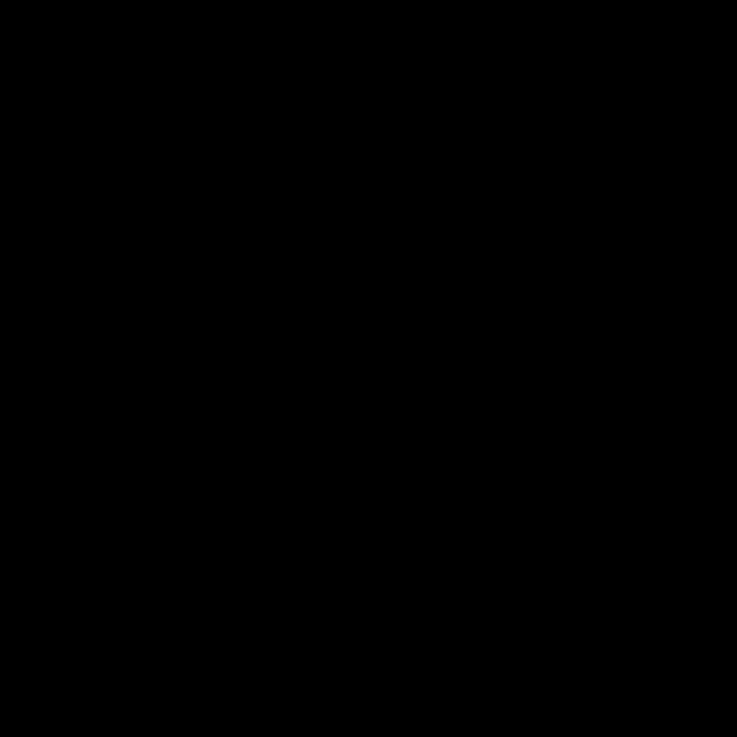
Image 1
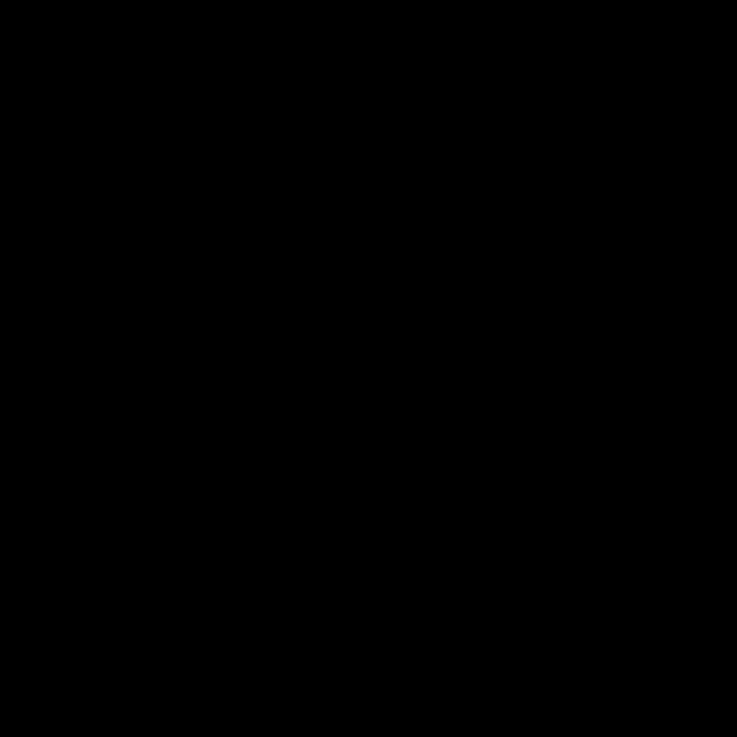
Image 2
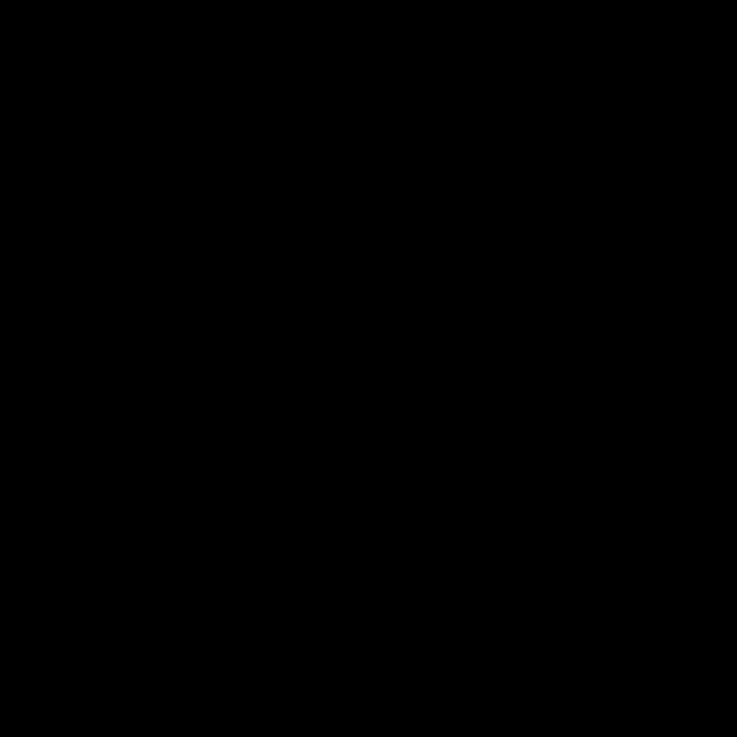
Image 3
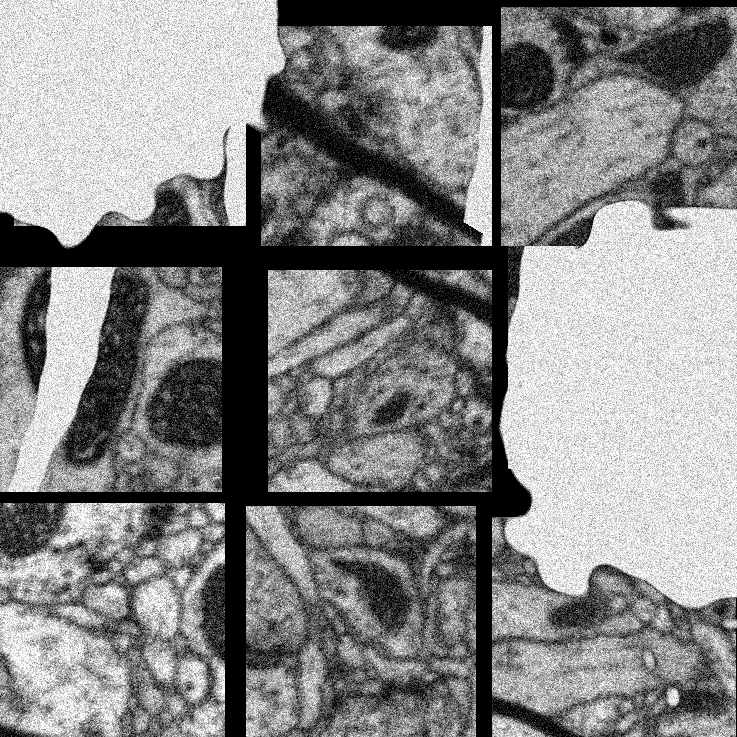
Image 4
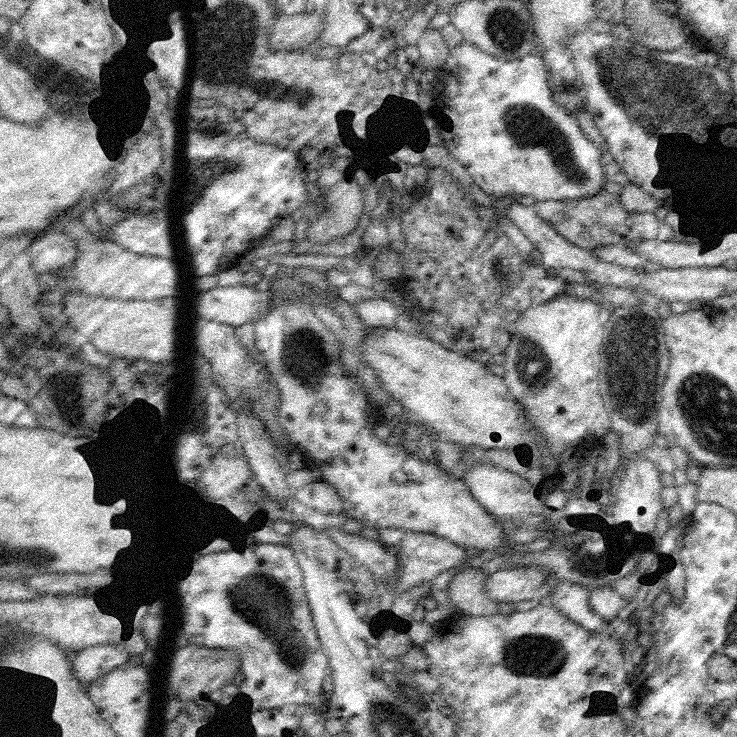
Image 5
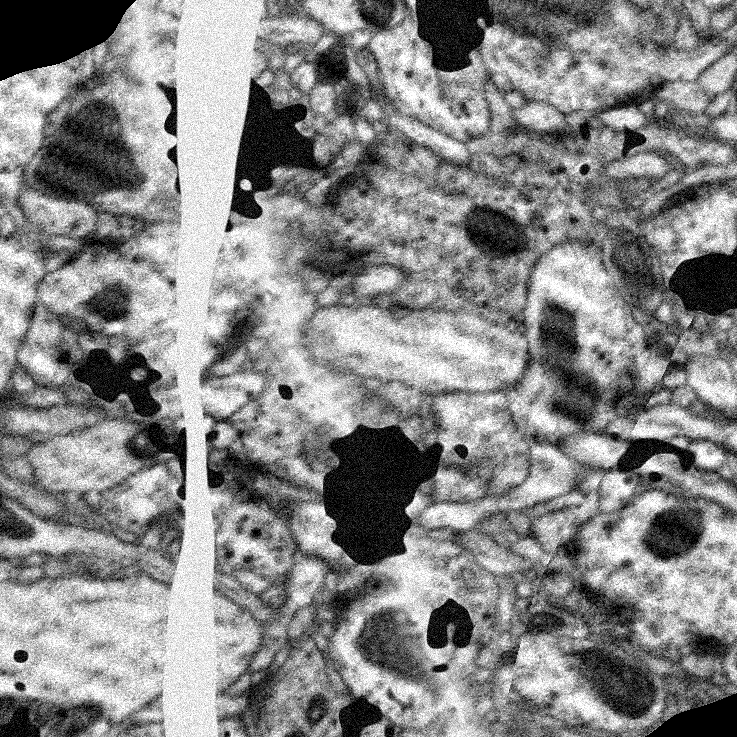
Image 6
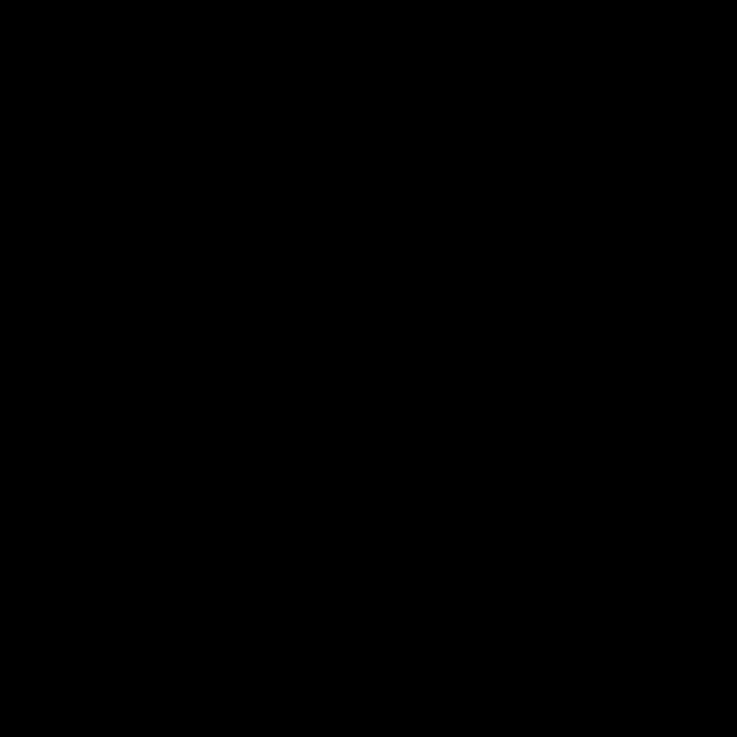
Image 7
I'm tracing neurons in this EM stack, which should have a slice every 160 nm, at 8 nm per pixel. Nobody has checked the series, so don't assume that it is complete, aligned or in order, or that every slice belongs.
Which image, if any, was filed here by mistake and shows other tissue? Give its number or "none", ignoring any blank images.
none

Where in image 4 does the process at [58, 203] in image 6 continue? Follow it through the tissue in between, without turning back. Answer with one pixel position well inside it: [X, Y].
[693, 142]

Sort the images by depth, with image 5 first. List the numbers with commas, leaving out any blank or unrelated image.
5, 6, 4

